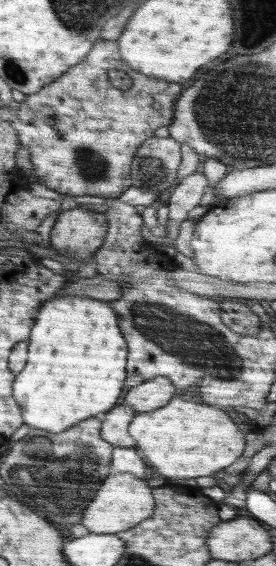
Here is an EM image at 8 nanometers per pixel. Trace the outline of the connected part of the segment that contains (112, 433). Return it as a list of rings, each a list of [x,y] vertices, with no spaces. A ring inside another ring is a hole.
[[[117,405],[108,413],[101,416],[102,440],[113,444],[114,447],[135,447],[136,441],[128,434],[128,427],[134,418],[134,410],[128,406]]]

